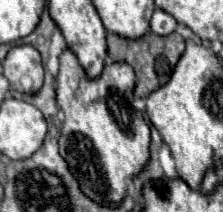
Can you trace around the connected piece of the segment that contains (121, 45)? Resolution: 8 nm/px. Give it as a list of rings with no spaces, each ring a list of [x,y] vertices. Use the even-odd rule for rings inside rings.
[[[108,33],[108,55],[114,63],[128,63],[134,73],[136,73],[136,89],[134,89],[134,97],[148,97],[152,91],[156,91],[158,87],[162,87],[164,83],[168,83],[176,63],[180,61],[182,53],[186,49],[186,41],[182,39],[182,35],[178,33],[172,33],[172,35],[166,35],[166,37],[158,37],[158,35],[152,35],[152,33],[146,33],[142,39],[138,41],[130,41],[130,39],[124,39],[120,35],[114,35],[114,33]]]

